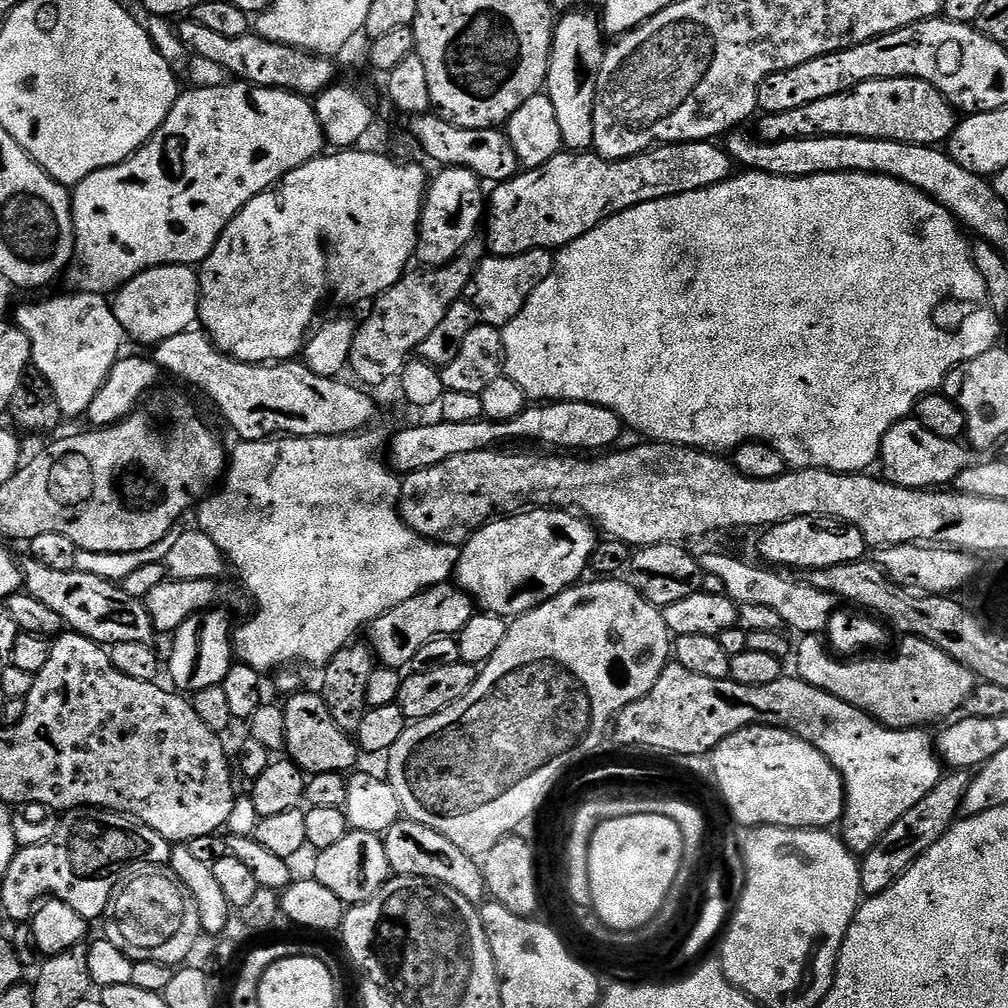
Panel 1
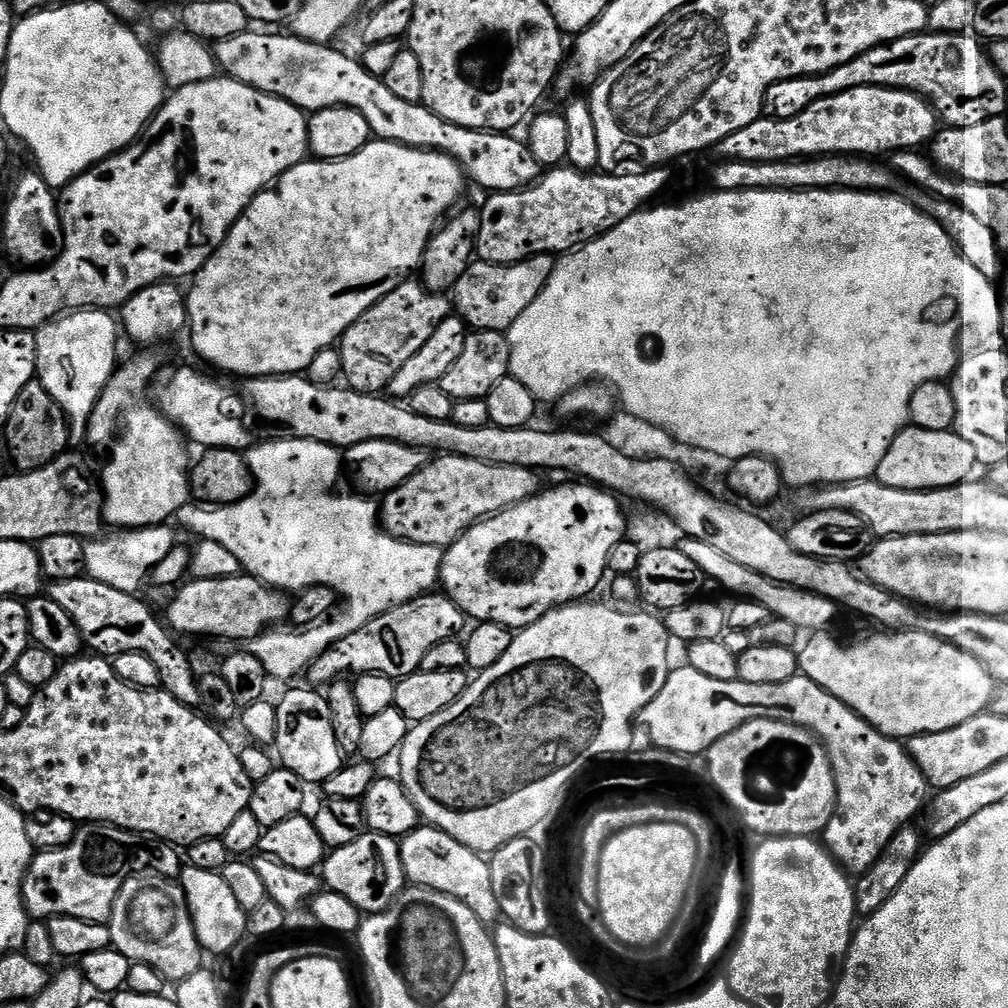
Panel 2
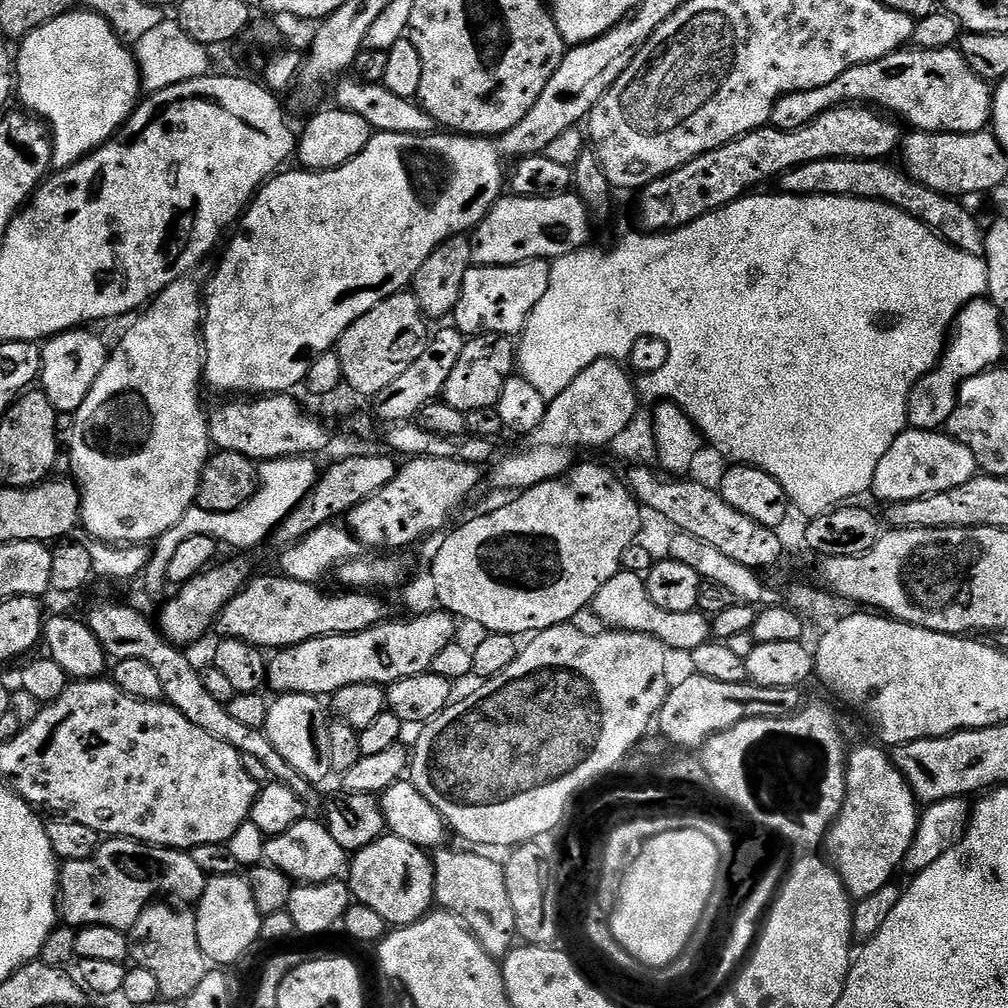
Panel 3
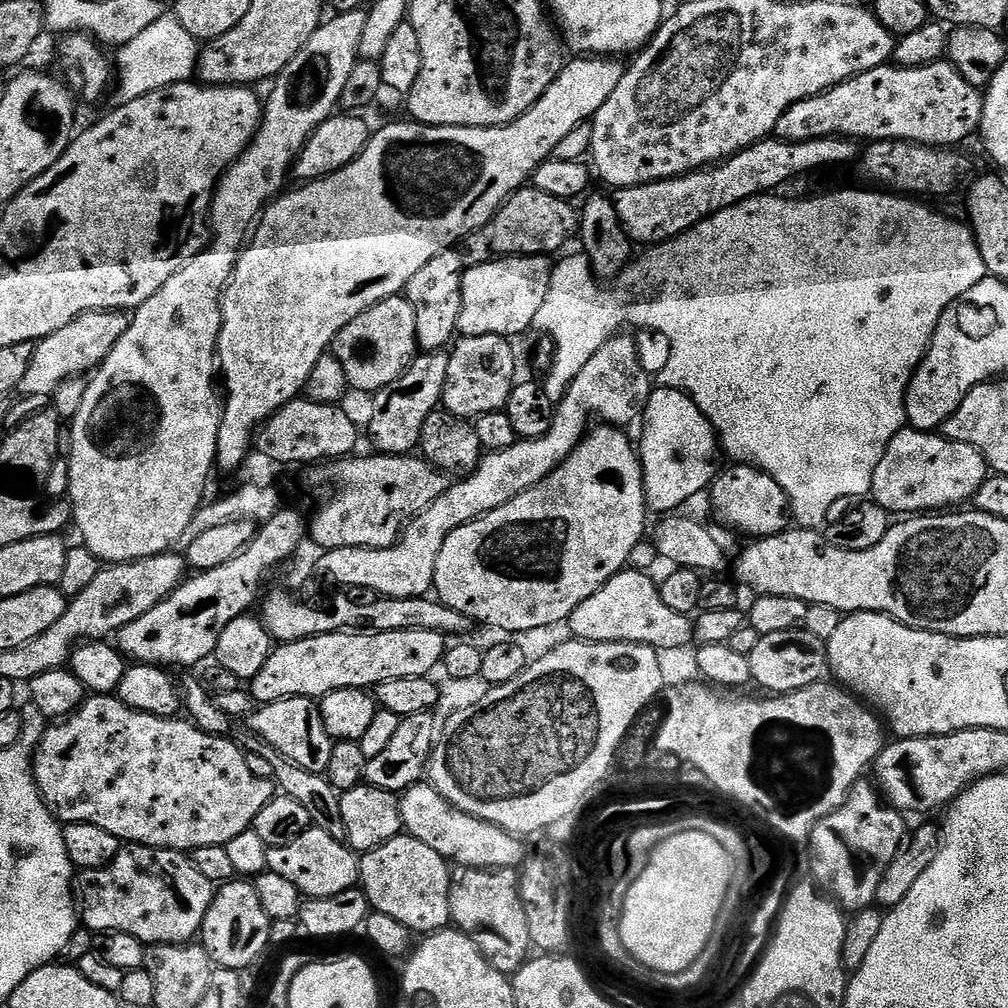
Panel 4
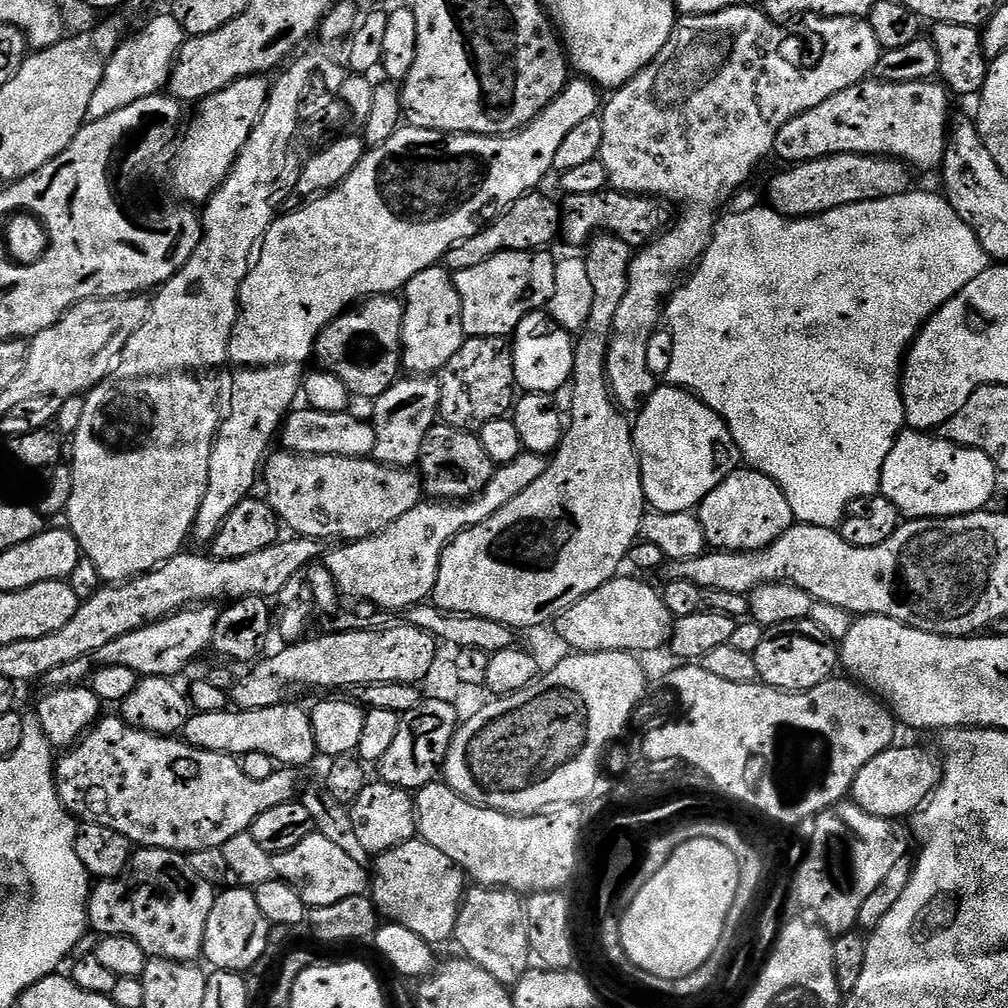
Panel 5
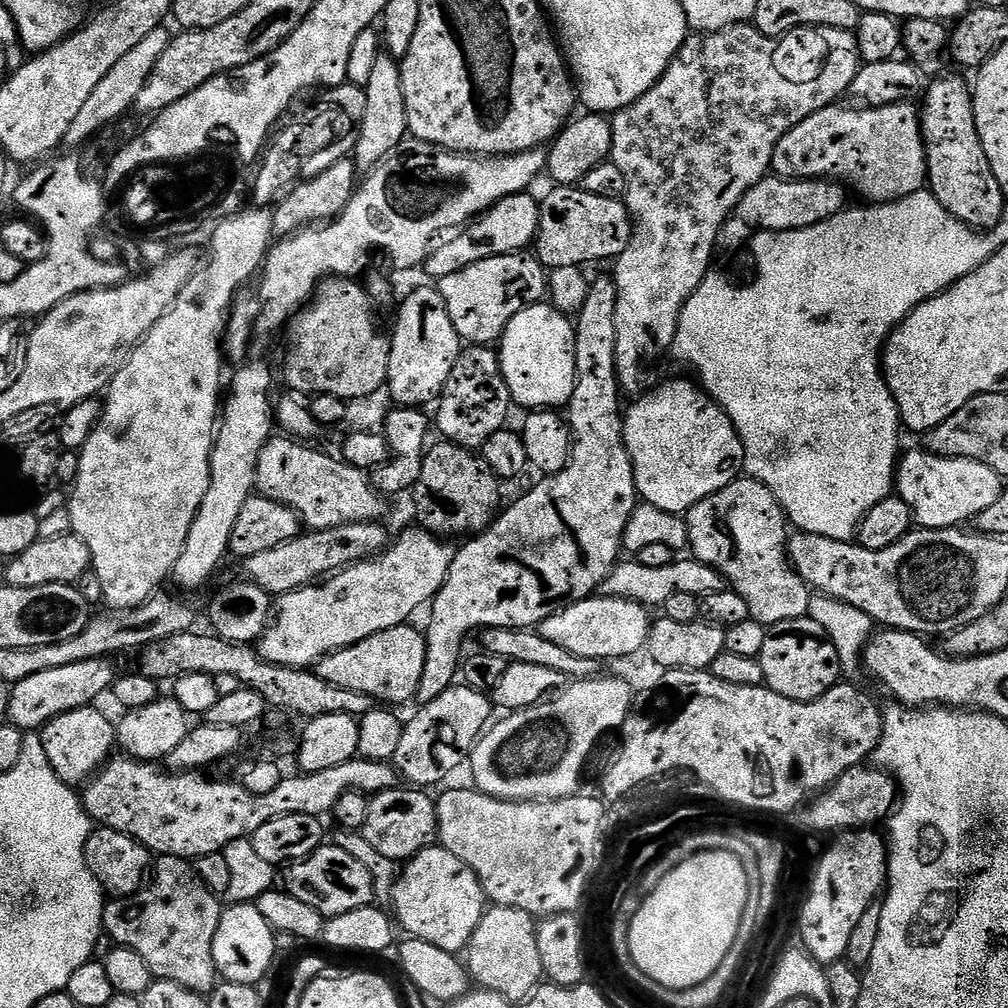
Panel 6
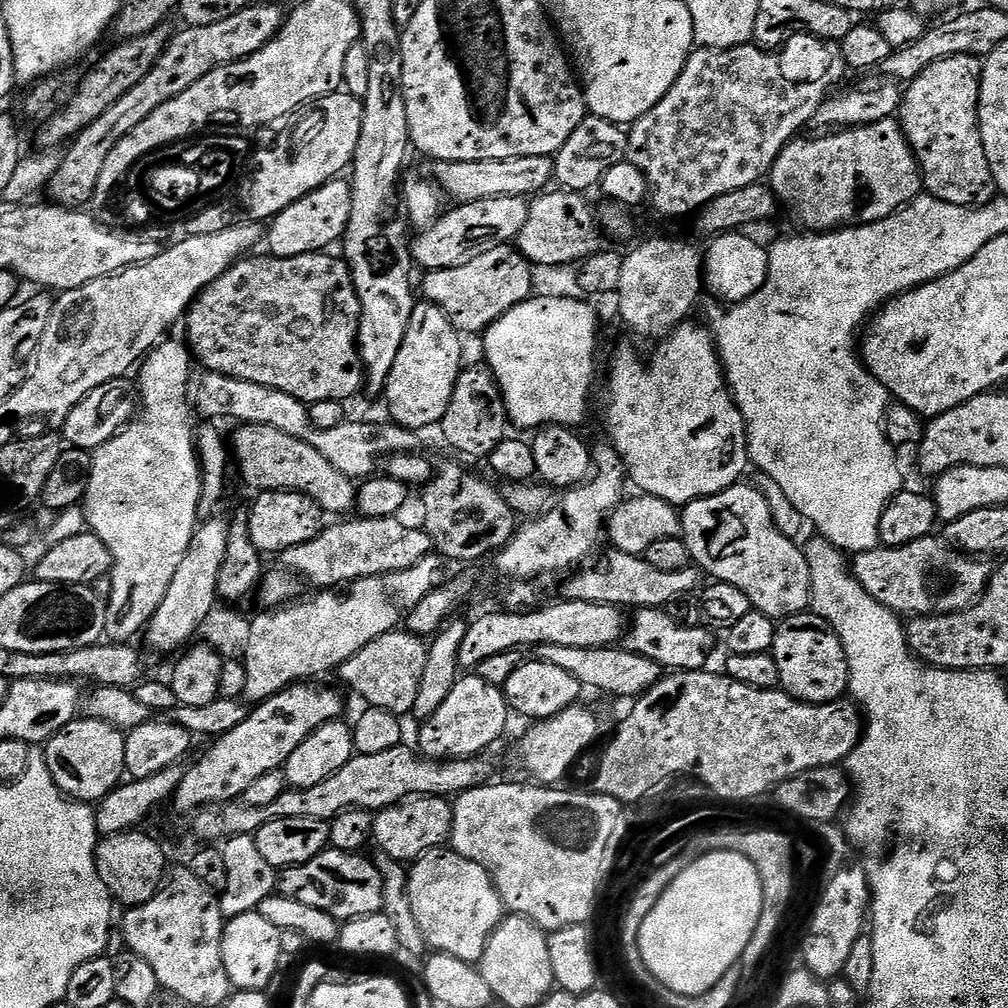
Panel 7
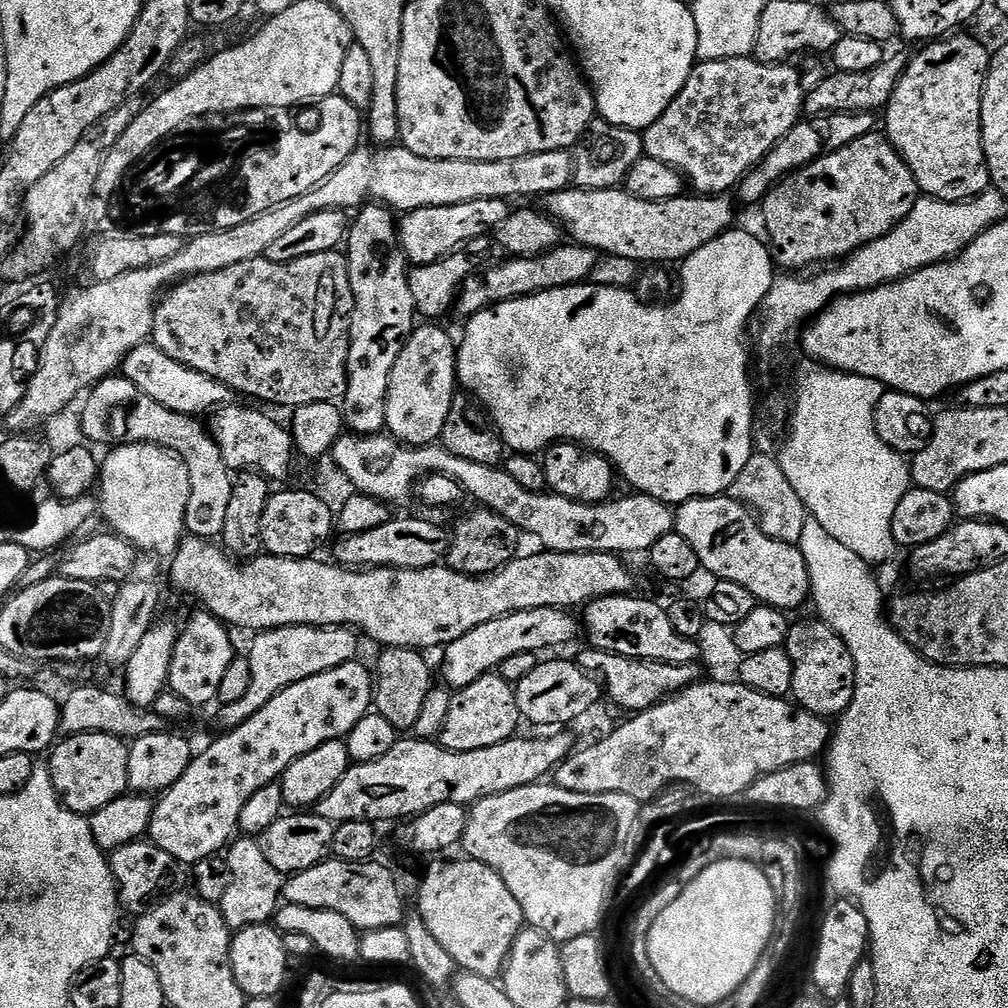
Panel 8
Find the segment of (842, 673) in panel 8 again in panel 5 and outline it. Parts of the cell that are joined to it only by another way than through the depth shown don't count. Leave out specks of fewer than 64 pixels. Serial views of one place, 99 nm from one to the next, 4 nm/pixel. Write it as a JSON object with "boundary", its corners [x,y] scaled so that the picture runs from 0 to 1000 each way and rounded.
{"boundary":[[[805,613],[780,617],[761,624],[748,650],[752,657],[753,678],[770,683],[773,687],[808,685],[808,681],[815,681],[815,677],[826,674],[833,659],[830,636],[821,631],[819,625],[812,622]]]}

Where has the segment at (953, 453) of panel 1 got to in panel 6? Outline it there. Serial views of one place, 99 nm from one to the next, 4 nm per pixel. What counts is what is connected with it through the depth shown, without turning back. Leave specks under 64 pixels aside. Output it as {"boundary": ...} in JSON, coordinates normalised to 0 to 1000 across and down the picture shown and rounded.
{"boundary":[[[920,446],[912,447],[896,449],[889,466],[887,484],[903,502],[908,519],[914,524],[946,524],[967,517],[968,512],[974,510],[978,502],[986,502],[993,488],[997,487],[994,473],[974,458],[966,458],[962,454],[940,456]]]}

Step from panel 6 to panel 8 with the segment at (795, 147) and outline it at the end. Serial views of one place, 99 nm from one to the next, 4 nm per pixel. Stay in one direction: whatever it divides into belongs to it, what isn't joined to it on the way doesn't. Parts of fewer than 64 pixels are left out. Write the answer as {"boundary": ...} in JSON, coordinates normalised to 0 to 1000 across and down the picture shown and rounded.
{"boundary":[[[867,130],[851,137],[851,141],[843,141],[843,145],[835,145],[835,149],[827,149],[827,153],[819,153],[804,161],[763,188],[761,196],[756,199],[758,226],[762,229],[760,238],[778,268],[806,268],[811,264],[821,264],[890,226],[899,212],[907,208],[914,194],[907,173],[885,148],[880,134]]]}

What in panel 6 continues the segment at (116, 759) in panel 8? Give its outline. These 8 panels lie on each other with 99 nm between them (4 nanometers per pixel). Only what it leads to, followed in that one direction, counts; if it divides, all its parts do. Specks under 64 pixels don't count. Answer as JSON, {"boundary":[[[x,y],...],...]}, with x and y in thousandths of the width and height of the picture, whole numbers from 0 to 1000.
{"boundary":[[[88,700],[69,704],[39,723],[42,744],[46,744],[46,752],[50,752],[54,768],[58,768],[58,772],[62,772],[63,778],[86,779],[87,775],[107,757],[112,749],[111,741],[116,741],[116,719],[112,715],[110,718],[97,703],[98,701]]]}

